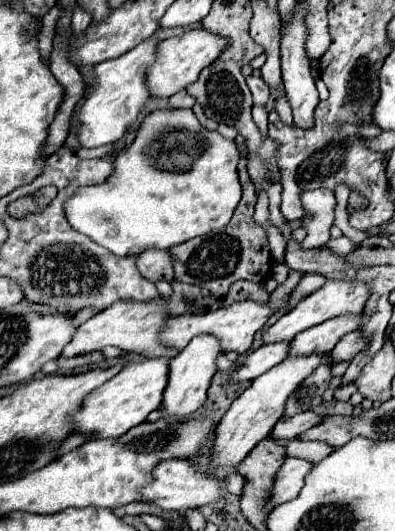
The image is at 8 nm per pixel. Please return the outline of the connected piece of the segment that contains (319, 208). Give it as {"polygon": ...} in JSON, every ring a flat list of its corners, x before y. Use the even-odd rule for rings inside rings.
{"polygon":[[320,188,320,190,306,190,306,194,300,194,302,206,306,208,304,216,304,228,308,236,304,238,304,248,318,248,330,240,330,228,334,222,334,192]]}

